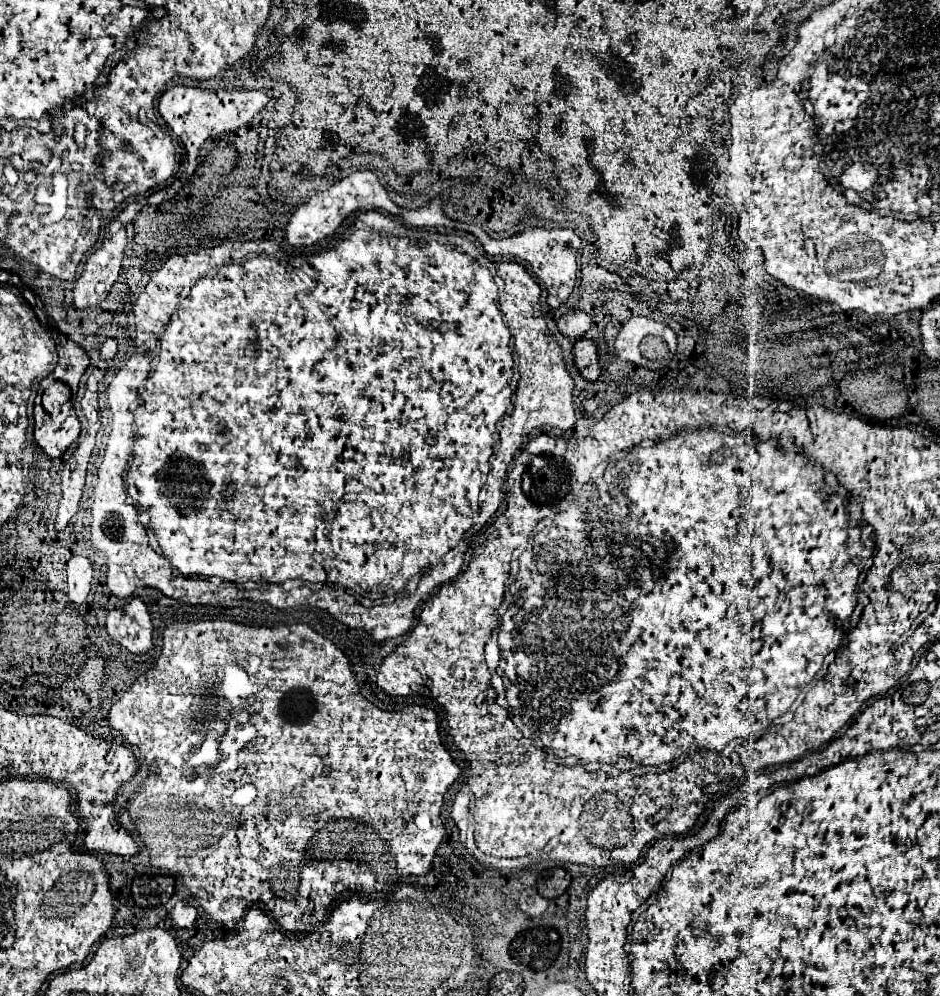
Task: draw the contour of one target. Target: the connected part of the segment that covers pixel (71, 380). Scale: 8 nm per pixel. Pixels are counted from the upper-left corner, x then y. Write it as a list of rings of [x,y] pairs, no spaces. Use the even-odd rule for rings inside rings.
[[[63,335],[57,337],[59,361],[53,371],[53,377],[67,381],[72,394],[75,395],[80,379],[85,373],[87,365],[90,364],[90,359],[87,357],[85,349],[81,349],[79,345],[71,343],[71,341],[69,337],[63,337]]]

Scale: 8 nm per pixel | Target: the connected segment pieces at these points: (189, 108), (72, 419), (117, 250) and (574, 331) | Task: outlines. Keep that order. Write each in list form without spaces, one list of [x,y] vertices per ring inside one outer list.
[[[175,85],[161,95],[157,109],[181,145],[207,145],[215,135],[247,127],[267,103],[269,97],[261,91],[207,91]]]
[[[35,397],[35,439],[51,459],[61,457],[79,437],[79,431],[79,419],[71,401],[63,403],[57,413],[47,413],[41,405],[41,397]]]
[[[133,201],[129,203],[121,213],[119,217],[115,219],[115,223],[109,225],[109,233],[101,245],[101,249],[97,249],[85,263],[83,267],[83,273],[81,277],[75,281],[75,287],[73,287],[73,303],[77,309],[87,309],[87,307],[93,307],[93,305],[99,305],[111,291],[111,287],[115,285],[117,277],[119,277],[119,271],[121,271],[121,265],[141,265],[135,255],[121,243],[123,241],[123,235],[121,235],[121,229],[127,231],[127,221],[131,221],[131,217],[135,217],[135,213],[139,213],[139,201]]]
[[[573,311],[573,313],[563,315],[557,321],[557,325],[559,325],[559,331],[563,335],[567,335],[569,339],[579,339],[591,327],[591,317],[583,311]]]

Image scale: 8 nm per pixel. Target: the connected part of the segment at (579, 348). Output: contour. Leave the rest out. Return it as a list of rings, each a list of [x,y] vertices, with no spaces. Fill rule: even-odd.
[[[579,339],[575,343],[575,367],[579,369],[579,373],[589,379],[595,381],[601,375],[601,365],[599,365],[599,355],[597,355],[597,345],[591,339]]]

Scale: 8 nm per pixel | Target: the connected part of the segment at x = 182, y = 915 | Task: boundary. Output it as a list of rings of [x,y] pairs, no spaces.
[[[179,901],[179,903],[173,907],[171,917],[173,917],[173,923],[175,923],[177,927],[191,927],[191,925],[195,923],[197,911],[195,911],[195,907],[193,907],[193,905]]]

